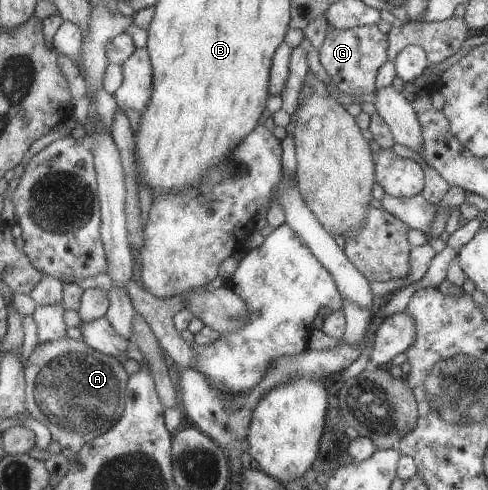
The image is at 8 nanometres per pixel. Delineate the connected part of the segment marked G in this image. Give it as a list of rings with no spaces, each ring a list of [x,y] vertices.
[[[376,24],[334,29],[327,25],[326,37],[318,49],[319,61],[333,81],[337,92],[350,97],[375,92],[374,81],[378,69],[387,61],[386,34],[380,33]]]

